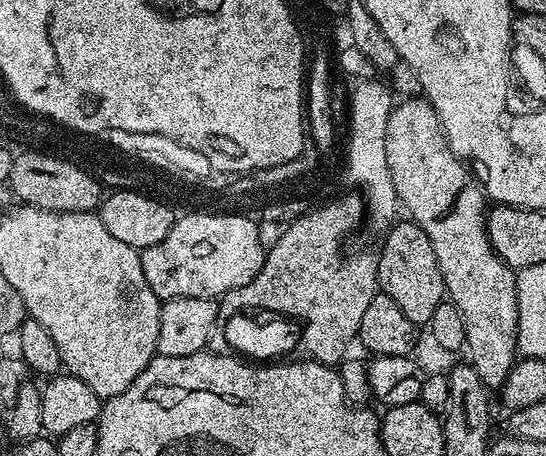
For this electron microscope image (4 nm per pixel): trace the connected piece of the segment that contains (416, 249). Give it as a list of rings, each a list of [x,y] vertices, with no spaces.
[[[405,218],[386,234],[385,245],[377,252],[377,282],[380,291],[395,298],[399,310],[418,326],[428,325],[431,314],[435,314],[435,306],[446,299],[443,274],[435,250],[431,250],[431,238],[427,238],[425,231],[412,219]]]

